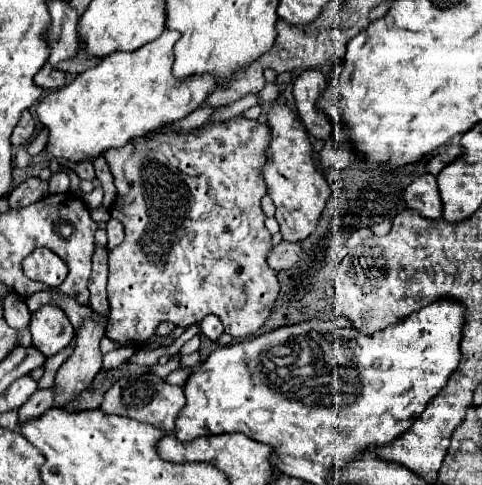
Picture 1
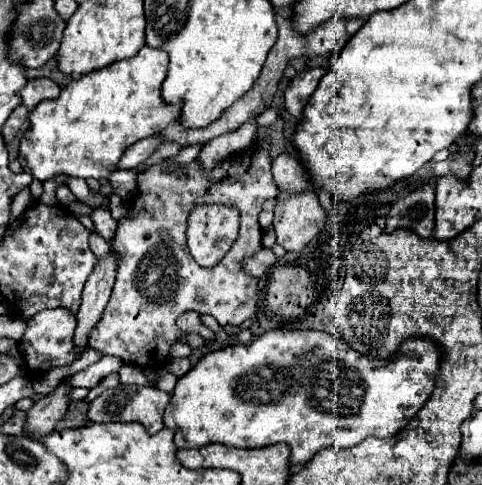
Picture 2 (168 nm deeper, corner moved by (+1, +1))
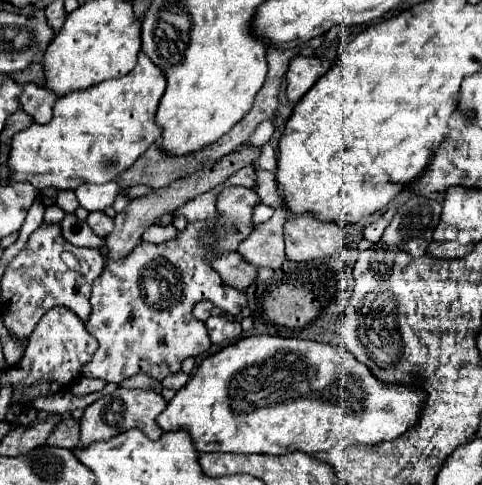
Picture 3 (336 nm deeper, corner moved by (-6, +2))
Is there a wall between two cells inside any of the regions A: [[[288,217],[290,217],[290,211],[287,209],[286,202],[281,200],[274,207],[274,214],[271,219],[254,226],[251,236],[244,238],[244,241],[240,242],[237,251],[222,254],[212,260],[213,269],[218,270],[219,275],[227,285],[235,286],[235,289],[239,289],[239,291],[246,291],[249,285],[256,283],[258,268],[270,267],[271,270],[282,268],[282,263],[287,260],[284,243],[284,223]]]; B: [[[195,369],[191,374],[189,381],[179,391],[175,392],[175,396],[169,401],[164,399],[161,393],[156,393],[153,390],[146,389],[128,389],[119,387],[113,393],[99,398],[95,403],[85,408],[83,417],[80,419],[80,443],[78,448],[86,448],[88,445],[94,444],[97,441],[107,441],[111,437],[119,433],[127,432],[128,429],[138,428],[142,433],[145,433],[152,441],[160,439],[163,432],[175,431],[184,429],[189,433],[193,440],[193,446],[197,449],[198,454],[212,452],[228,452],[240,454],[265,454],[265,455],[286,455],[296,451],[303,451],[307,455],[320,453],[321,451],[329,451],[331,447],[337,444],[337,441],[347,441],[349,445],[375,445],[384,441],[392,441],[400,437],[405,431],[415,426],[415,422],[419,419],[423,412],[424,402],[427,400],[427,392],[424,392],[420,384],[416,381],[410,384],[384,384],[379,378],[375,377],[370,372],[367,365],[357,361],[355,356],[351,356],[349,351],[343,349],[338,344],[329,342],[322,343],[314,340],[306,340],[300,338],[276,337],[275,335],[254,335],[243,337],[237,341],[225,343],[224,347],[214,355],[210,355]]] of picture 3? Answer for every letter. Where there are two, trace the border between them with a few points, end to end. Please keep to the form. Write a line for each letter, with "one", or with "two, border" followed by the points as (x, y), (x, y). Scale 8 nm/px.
A: two, border (237, 252), (248, 260), (258, 267)
B: two, border (168, 401), (156, 417), (156, 423), (164, 431)

